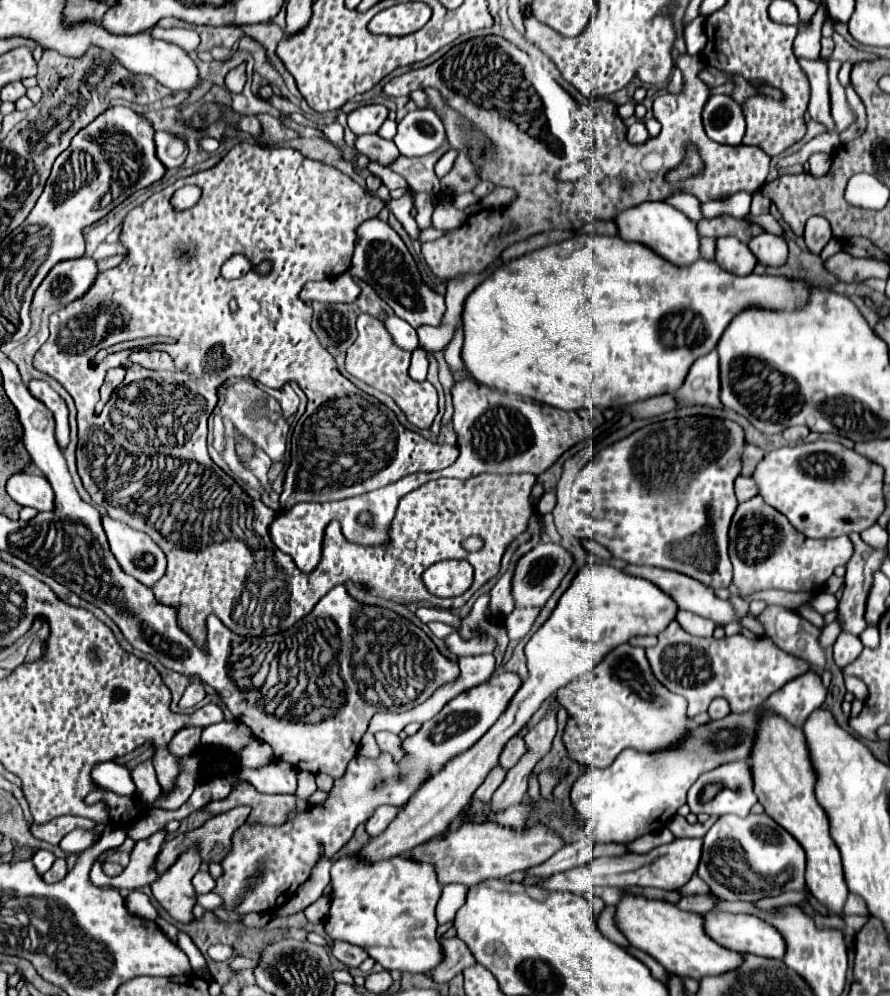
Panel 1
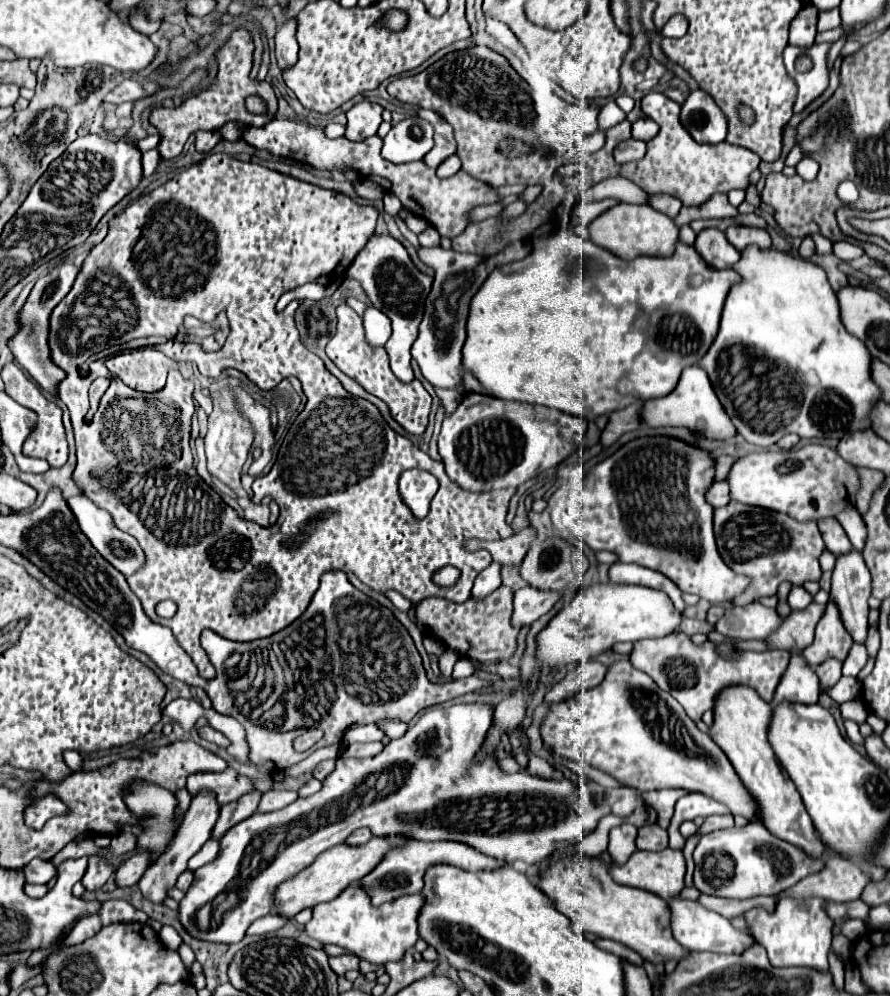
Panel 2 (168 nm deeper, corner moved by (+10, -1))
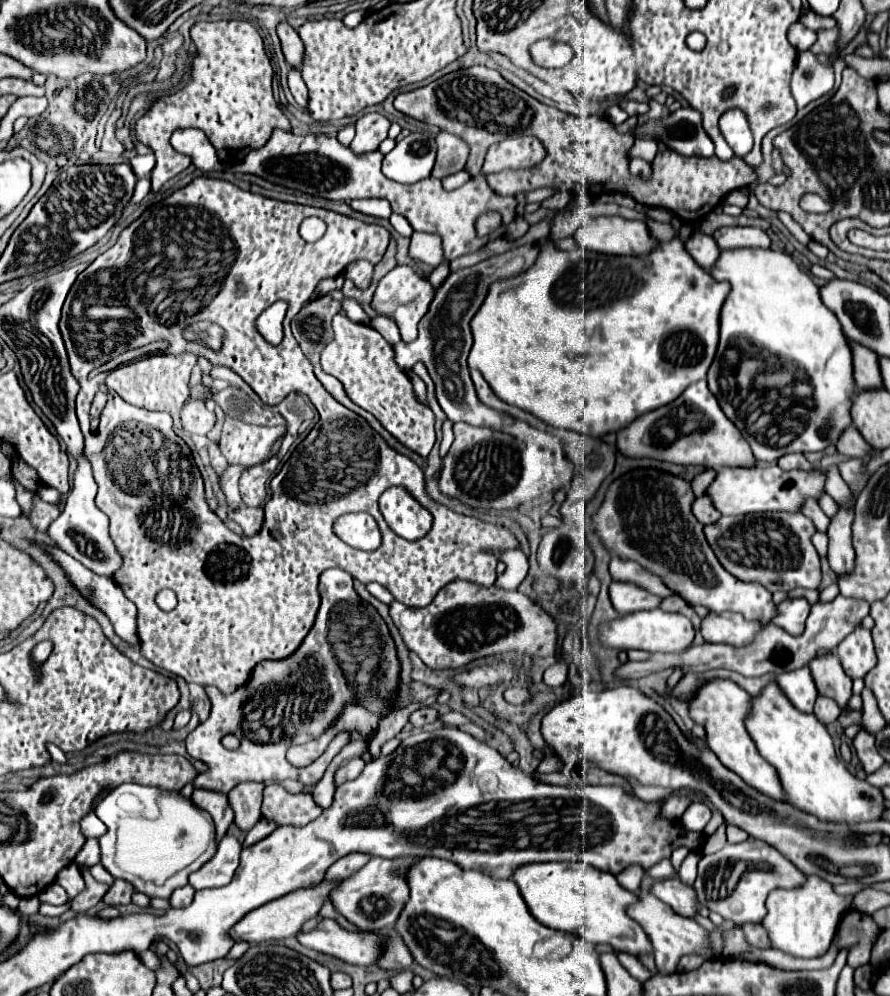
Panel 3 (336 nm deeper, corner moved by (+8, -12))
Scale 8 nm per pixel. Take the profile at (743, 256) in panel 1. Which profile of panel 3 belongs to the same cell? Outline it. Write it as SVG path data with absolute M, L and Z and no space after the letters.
M693 233L691 239L687 241L687 251L689 255L703 267L703 269L711 269L715 265L715 261L719 259L719 247L715 243L713 237L705 235L705 233Z

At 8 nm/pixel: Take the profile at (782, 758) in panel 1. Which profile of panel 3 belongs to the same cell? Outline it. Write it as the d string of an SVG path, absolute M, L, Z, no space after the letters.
M713 679L691 701L689 713L691 713L691 717L693 717L695 723L699 723L699 725L705 727L705 731L707 731L707 745L719 757L719 761L725 767L729 767L731 771L735 771L747 785L751 785L759 793L763 793L763 795L767 795L767 797L771 797L775 801L787 801L775 767L771 767L759 755L759 751L755 747L755 741L747 733L745 721L747 721L747 715L751 713L751 697L747 695L747 691L743 691L733 681Z

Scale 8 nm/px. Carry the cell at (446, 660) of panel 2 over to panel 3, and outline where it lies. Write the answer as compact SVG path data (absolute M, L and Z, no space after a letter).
M438 695L429 697L423 702L411 703L386 717L378 725L377 735L369 744L369 752L372 755L372 761L381 755L382 745L389 739L395 737L402 728L408 723L409 715L421 707L428 707L436 703Z

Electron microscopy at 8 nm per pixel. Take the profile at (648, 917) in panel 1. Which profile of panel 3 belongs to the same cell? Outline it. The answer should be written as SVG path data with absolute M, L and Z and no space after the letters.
M579 861L531 863L519 867L513 873L513 881L517 883L529 911L539 923L551 929L575 933L593 945L609 943L615 951L623 951L635 957L653 955L653 947L647 933L627 915L627 907L637 903L639 897L623 889L617 883L615 875Z

